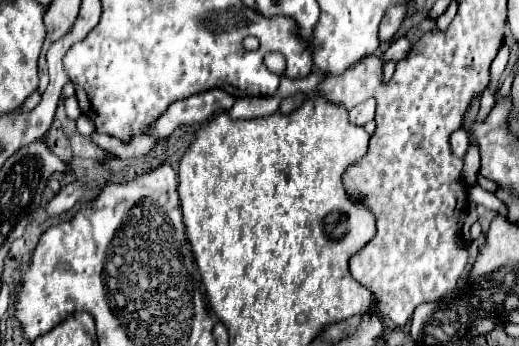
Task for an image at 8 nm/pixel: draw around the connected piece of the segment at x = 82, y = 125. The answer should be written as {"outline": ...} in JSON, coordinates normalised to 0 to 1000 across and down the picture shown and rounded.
{"outline":[[[156,329],[146,350],[146,367],[152,384],[171,396],[179,379],[183,379],[183,364],[179,350],[166,332]]]}

